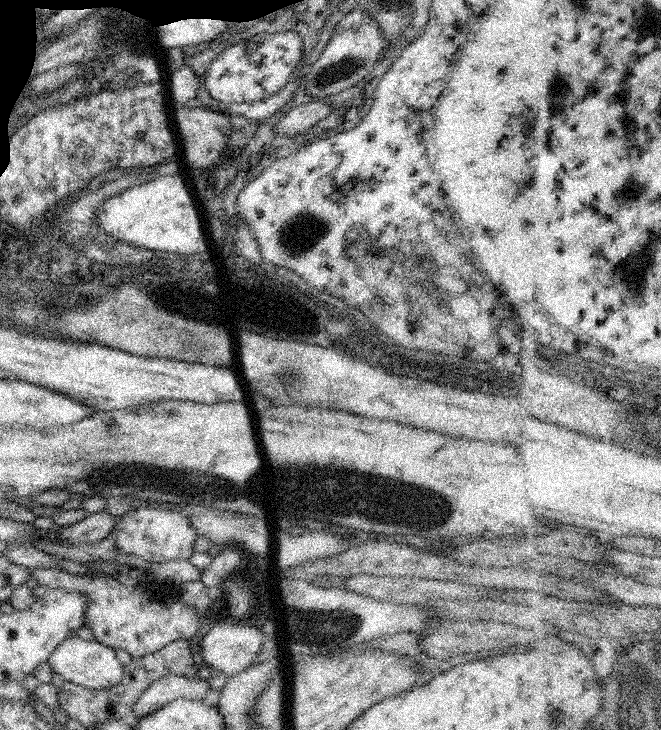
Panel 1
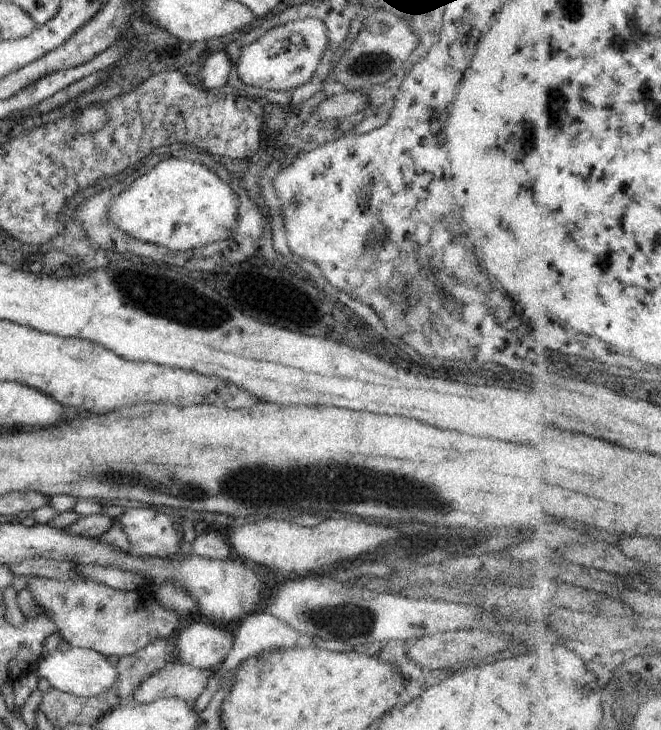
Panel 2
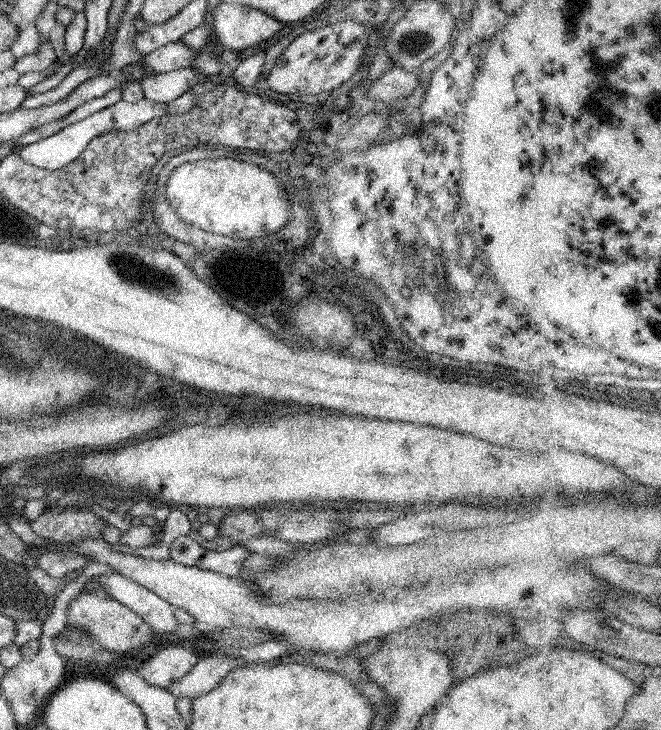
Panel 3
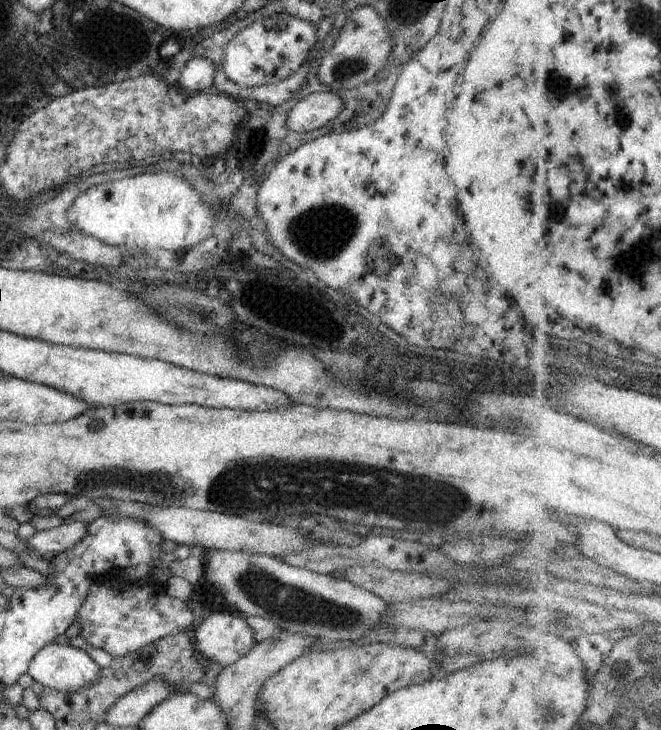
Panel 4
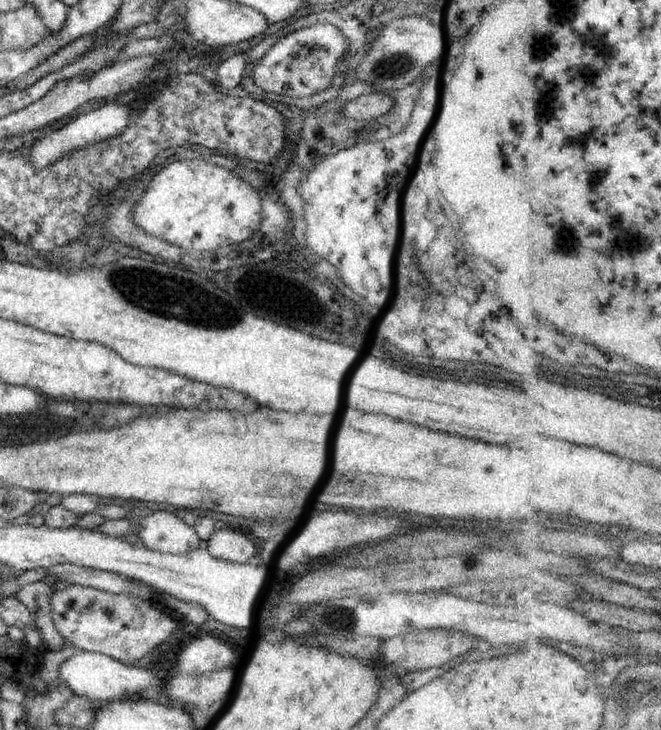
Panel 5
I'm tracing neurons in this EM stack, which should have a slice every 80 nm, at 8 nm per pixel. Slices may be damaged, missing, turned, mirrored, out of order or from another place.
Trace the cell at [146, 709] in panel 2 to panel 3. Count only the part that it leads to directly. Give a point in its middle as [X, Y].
[91, 711]

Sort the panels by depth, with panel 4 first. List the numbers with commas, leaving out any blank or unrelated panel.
4, 1, 2, 5, 3

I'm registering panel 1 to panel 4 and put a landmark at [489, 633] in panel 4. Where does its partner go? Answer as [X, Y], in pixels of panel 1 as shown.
[489, 630]

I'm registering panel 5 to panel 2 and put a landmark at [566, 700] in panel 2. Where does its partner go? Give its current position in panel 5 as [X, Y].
[559, 698]

